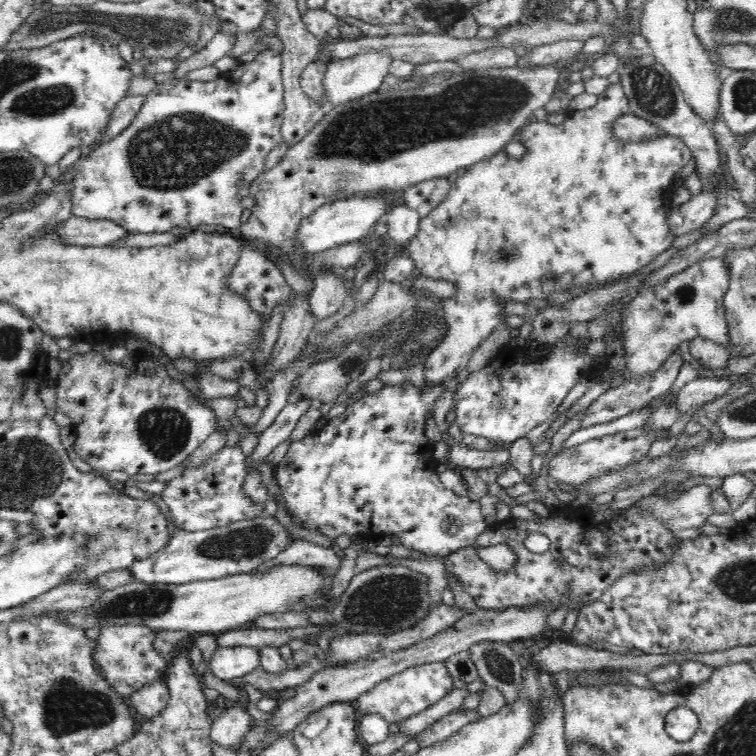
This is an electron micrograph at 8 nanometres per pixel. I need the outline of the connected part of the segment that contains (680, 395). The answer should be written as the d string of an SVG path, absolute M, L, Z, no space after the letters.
M711 375L686 383L677 393L677 408L686 413L702 402L709 403L723 397L734 384L734 379L729 375L720 378Z

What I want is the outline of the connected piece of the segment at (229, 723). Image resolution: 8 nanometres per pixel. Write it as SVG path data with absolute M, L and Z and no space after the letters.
M235 703L229 708L225 708L220 716L213 719L211 740L216 741L226 749L232 748L248 732L251 720L252 717L247 708L243 708L240 704Z

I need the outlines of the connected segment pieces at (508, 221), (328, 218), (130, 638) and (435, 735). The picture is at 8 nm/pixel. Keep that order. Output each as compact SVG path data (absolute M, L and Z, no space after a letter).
M612 84L608 89L598 97L597 104L589 109L571 112L564 124L552 126L548 122L539 122L535 119L529 121L520 132L518 138L526 147L526 153L522 159L509 159L505 152L498 153L490 159L478 161L476 164L469 166L463 176L458 177L455 182L451 183L451 189L448 191L446 198L432 211L428 216L422 217L419 225L417 236L410 240L407 255L416 262L416 268L422 272L422 276L430 278L444 278L450 280L458 286L456 296L443 300L443 316L447 320L449 329L445 334L444 340L438 345L426 359L425 364L425 382L431 384L451 383L455 384L455 379L462 370L466 370L472 354L480 348L480 344L494 332L496 326L504 323L506 314L504 313L504 303L506 300L516 300L516 302L525 303L528 298L538 298L544 300L552 292L558 290L570 290L572 286L588 286L596 282L606 282L608 276L612 274L614 278L626 276L636 272L638 268L650 264L661 252L666 252L672 246L673 234L671 234L670 225L666 221L666 216L672 210L671 200L674 190L677 187L674 184L674 174L676 174L684 164L689 164L690 149L686 143L682 142L677 136L657 135L652 139L638 141L622 141L614 135L613 123L622 115L629 114L629 101L625 96L621 84Z
M356 196L348 200L334 200L332 204L323 204L302 220L298 229L298 246L303 253L321 253L329 248L339 247L360 240L364 234L380 219L386 219L389 210L398 203L389 196Z
M110 624L102 627L93 652L98 671L105 676L106 683L120 696L128 698L140 690L144 684L165 678L168 657L160 655L152 648L157 630L144 624Z
M463 705L444 718L435 721L431 726L418 733L414 738L421 748L429 747L438 741L446 740L457 733L466 724L480 720L478 710L468 710Z

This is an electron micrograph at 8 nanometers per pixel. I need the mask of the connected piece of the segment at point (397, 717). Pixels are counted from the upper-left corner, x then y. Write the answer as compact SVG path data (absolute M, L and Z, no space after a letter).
M430 661L414 665L380 681L374 688L363 692L358 698L358 711L363 715L379 715L386 724L401 722L436 704L440 698L452 692L452 676L445 661Z

